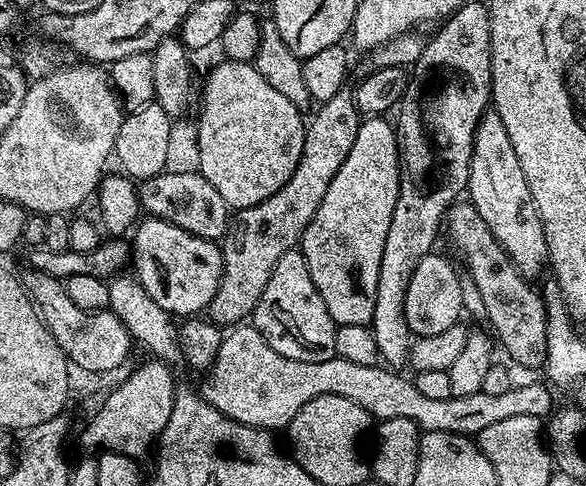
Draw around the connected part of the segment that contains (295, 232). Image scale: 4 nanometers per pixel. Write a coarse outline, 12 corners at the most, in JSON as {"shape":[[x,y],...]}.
{"shape":[[349,91],[309,117],[292,178],[220,241],[219,326],[253,317],[356,142]]}

